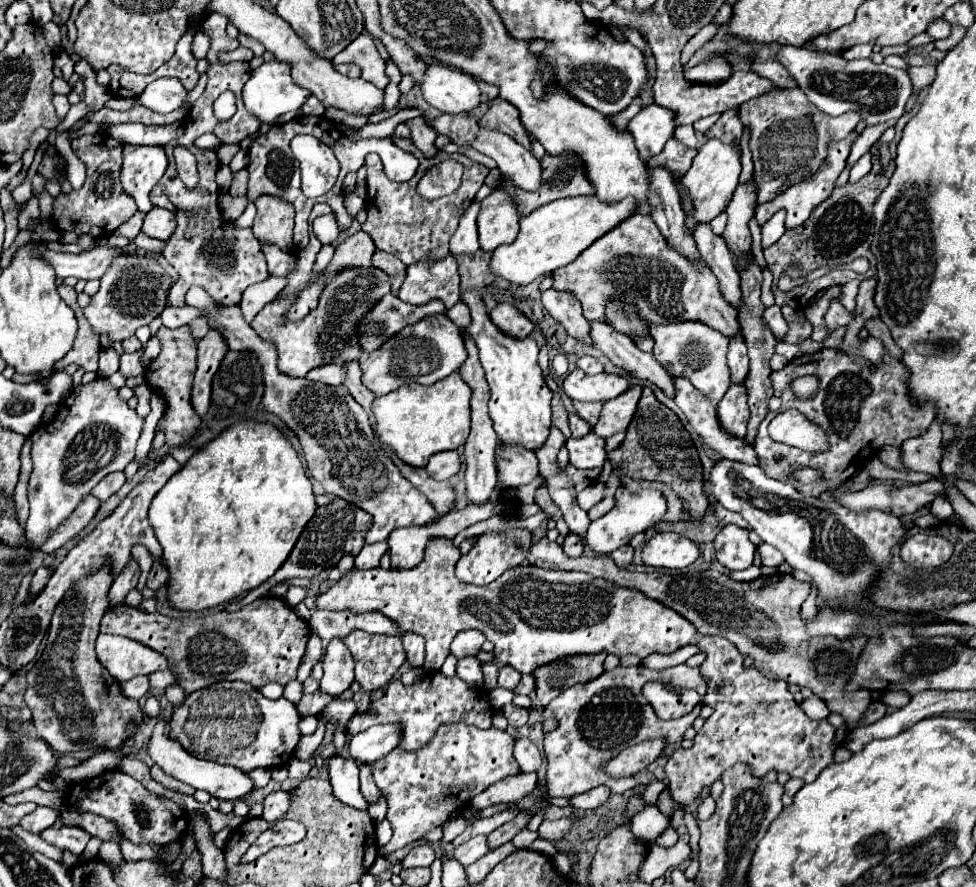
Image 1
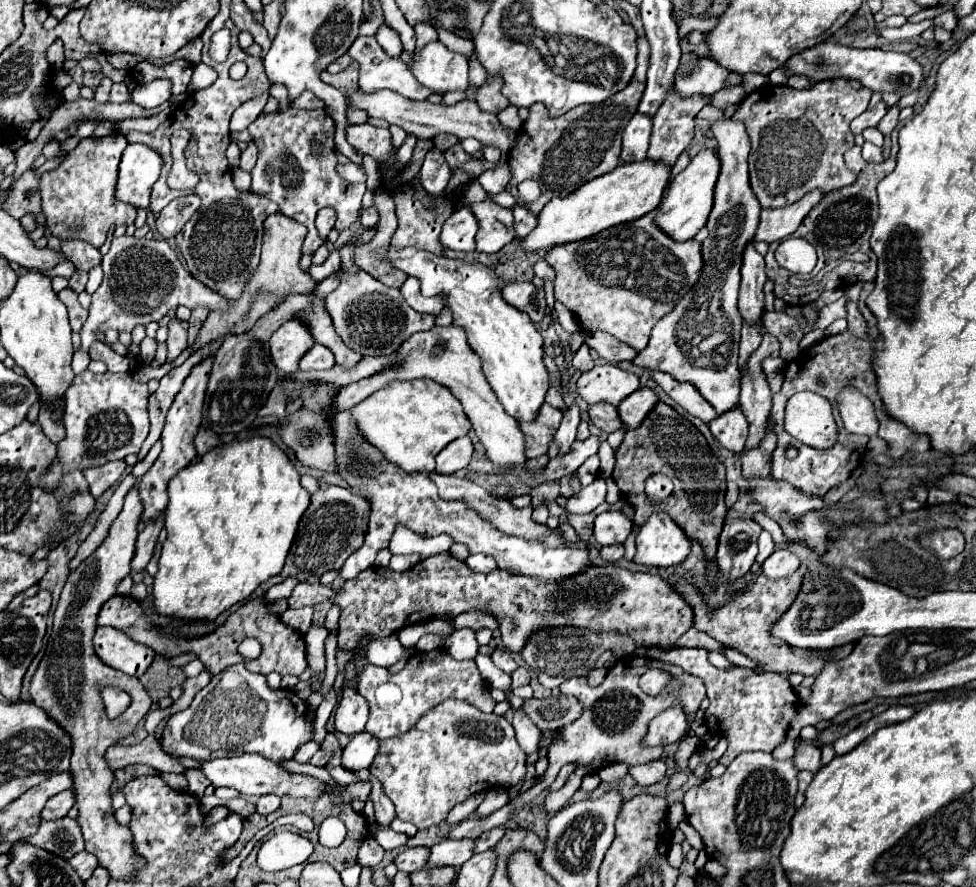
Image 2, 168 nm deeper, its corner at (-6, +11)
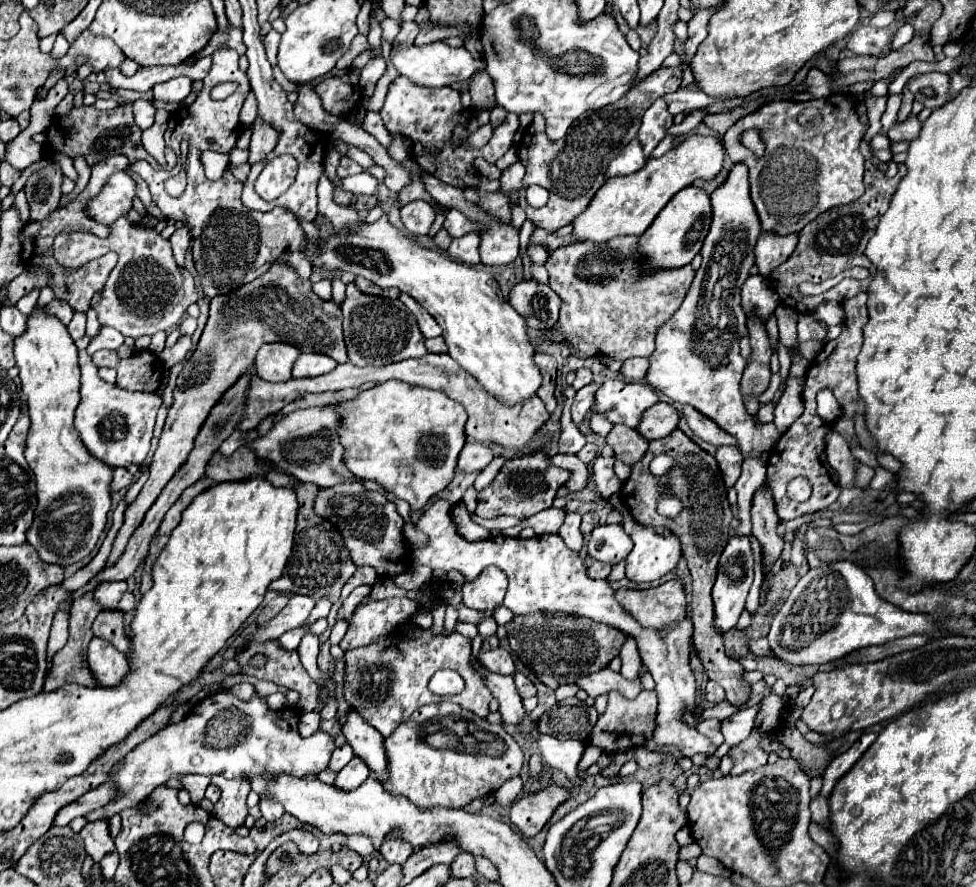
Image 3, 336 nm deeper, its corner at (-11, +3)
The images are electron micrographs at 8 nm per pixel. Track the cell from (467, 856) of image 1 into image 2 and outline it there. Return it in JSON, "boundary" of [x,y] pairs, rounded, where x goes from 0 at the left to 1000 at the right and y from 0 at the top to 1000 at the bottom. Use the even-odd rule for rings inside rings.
{"boundary":[[[455,946],[441,957],[441,971],[436,973],[436,977],[443,977],[443,975],[471,977],[475,971],[484,966],[486,953],[488,953],[488,946],[471,946],[471,948]]]}

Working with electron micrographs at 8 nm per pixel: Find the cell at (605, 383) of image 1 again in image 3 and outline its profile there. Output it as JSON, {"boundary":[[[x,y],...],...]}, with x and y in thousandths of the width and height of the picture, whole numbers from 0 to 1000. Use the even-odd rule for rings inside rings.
{"boundary":[[[624,427],[612,441],[612,461],[622,468],[622,472],[632,479],[638,477],[653,484],[659,466],[675,454],[673,443],[661,432],[640,432],[634,427]]]}

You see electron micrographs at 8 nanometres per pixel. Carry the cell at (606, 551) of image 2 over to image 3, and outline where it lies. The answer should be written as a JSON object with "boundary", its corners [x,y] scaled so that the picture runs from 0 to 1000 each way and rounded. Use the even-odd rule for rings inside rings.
{"boundary":[[[614,632],[601,635],[601,648],[608,653],[622,653],[624,646],[626,646],[626,637],[616,637]]]}

